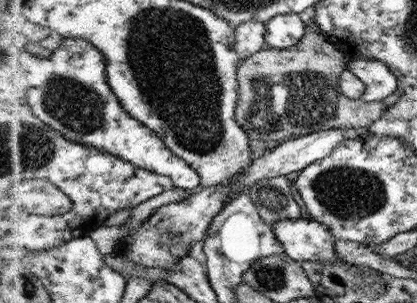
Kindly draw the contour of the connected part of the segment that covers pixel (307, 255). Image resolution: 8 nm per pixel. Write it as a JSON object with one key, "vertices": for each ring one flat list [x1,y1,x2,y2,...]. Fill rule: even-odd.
{"vertices":[[282,219,273,230,285,247,286,255,298,263,321,260,325,263,343,262,335,254,335,238,323,223,306,219]]}

